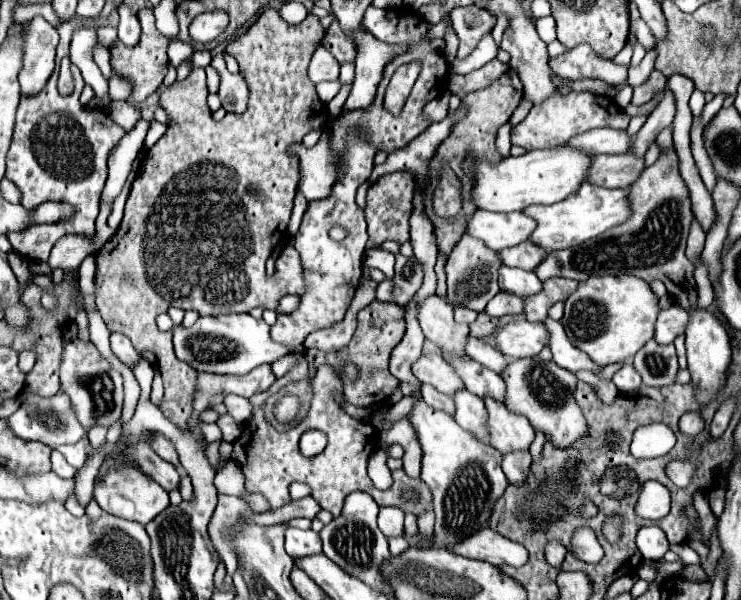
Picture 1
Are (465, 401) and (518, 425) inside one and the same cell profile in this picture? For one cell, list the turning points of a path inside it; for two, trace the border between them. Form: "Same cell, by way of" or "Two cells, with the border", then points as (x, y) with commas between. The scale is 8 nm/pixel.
Two cells, with the border (484, 399), (485, 407), (489, 414), (489, 418), (487, 421), (487, 425), (489, 426), (488, 442)

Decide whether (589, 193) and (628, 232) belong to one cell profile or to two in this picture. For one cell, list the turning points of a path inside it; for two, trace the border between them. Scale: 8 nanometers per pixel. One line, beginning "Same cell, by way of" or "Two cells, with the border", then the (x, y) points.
Two cells, with the border (595, 238), (616, 226), (621, 226), (626, 220), (629, 220), (629, 217), (632, 217), (633, 212), (628, 193)

